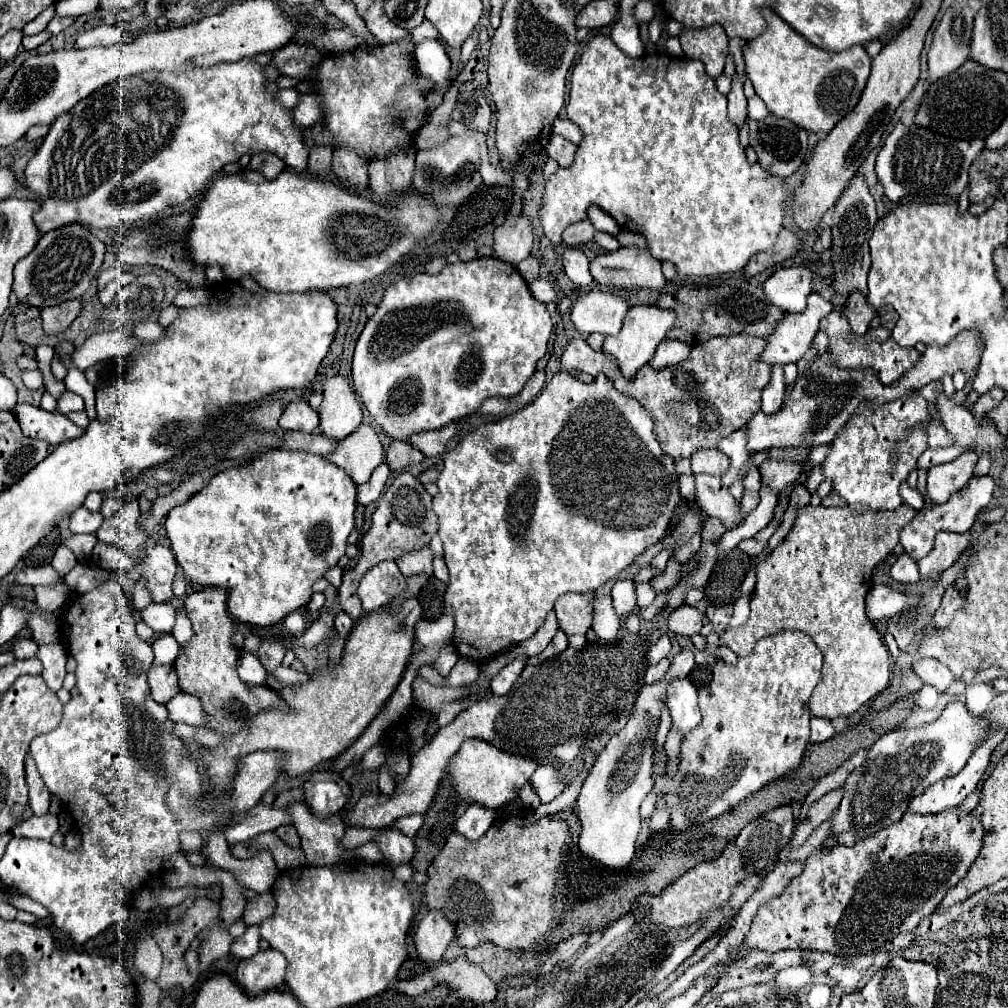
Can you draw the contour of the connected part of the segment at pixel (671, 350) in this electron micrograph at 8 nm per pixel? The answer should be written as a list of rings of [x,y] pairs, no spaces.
[[[666,339],[664,343],[660,343],[660,347],[656,349],[656,355],[652,359],[652,365],[658,367],[670,367],[674,363],[684,361],[690,355],[692,345],[680,339]]]

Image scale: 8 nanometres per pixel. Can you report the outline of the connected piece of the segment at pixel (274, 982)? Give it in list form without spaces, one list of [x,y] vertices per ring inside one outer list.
[[[264,949],[264,951],[258,951],[256,955],[252,955],[250,959],[242,959],[238,963],[238,967],[236,967],[236,981],[242,985],[246,995],[260,995],[262,991],[278,989],[284,983],[286,967],[288,967],[288,961],[286,961],[286,957],[280,951]]]

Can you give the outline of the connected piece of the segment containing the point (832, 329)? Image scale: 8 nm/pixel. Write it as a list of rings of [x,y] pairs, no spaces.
[[[834,309],[828,317],[824,317],[820,321],[820,329],[830,335],[830,345],[828,347],[832,351],[834,363],[838,367],[846,367],[846,369],[874,367],[876,373],[878,373],[878,379],[884,385],[890,385],[894,379],[898,379],[904,371],[908,371],[916,363],[916,357],[920,357],[920,353],[914,347],[912,349],[904,349],[894,339],[886,339],[886,341],[866,341],[864,337],[856,337],[850,331],[850,327],[848,327],[848,319],[844,319],[842,309]]]

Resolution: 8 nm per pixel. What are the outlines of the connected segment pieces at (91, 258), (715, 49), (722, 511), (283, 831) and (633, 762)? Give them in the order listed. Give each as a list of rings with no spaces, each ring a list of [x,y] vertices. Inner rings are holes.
[[[68,225],[50,231],[42,235],[34,251],[28,257],[24,257],[20,265],[16,265],[12,291],[16,293],[20,303],[40,309],[82,297],[100,269],[104,253],[104,243],[96,239],[96,235],[90,233],[86,227]]]
[[[710,25],[704,29],[682,29],[678,37],[686,57],[700,59],[712,79],[722,75],[728,57],[728,35],[720,25]]]
[[[692,475],[696,485],[696,505],[710,517],[718,517],[726,529],[740,523],[740,505],[734,501],[730,491],[722,487],[720,477],[712,475]]]
[[[280,825],[276,831],[274,831],[288,847],[298,847],[300,845],[300,837],[296,833],[296,829],[292,825]]]
[[[682,649],[666,675],[664,681],[640,687],[636,697],[636,707],[630,721],[624,725],[620,733],[616,733],[608,745],[598,755],[594,767],[590,769],[578,801],[576,801],[576,815],[580,819],[582,831],[578,839],[580,853],[590,859],[594,865],[622,869],[634,857],[634,843],[640,831],[640,803],[652,789],[652,739],[654,731],[662,713],[662,703],[666,685],[678,677],[686,677],[694,667],[694,651]]]

